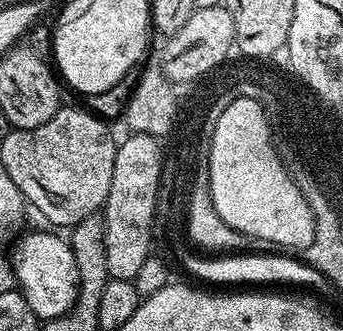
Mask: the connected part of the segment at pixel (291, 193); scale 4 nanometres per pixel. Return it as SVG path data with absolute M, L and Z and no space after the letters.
M237 99L217 119L210 142L211 200L225 225L261 241L273 241L276 248L299 247L306 249L315 241L315 219L302 196L301 189L283 166L273 142L267 112L253 99Z

